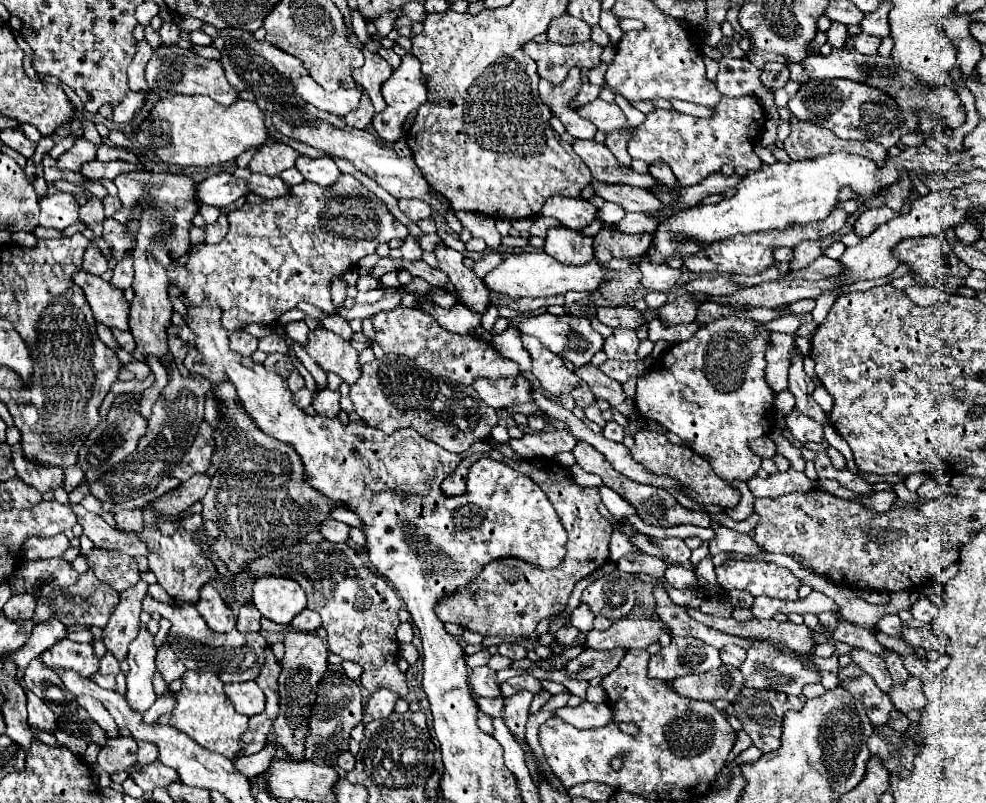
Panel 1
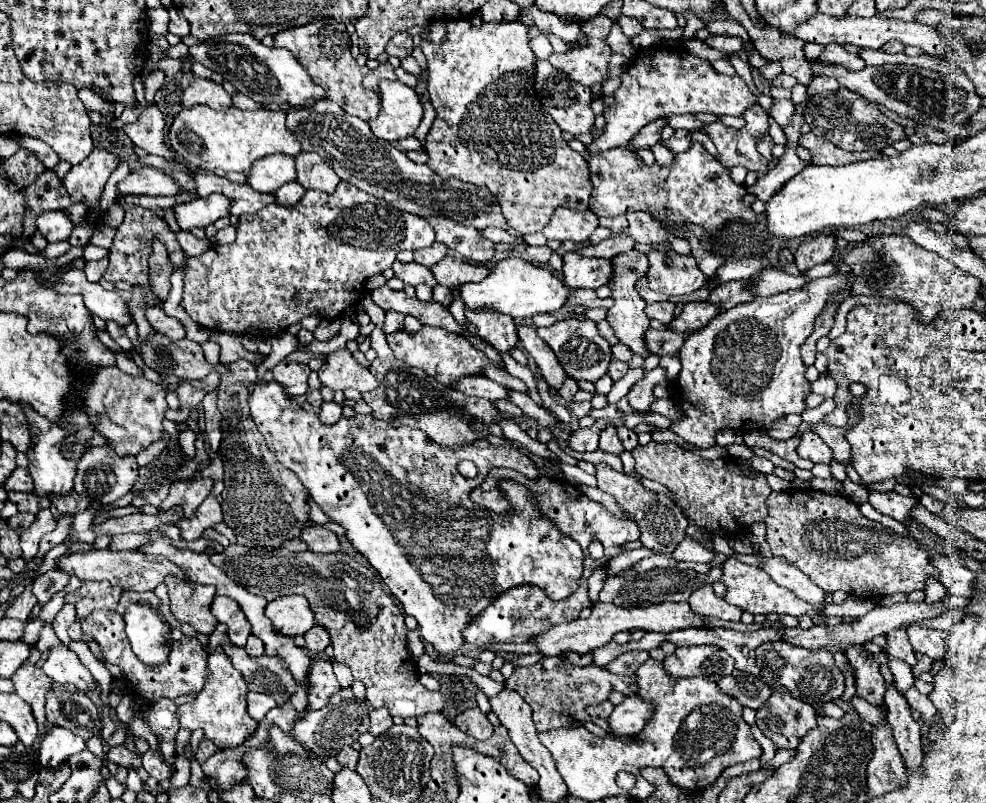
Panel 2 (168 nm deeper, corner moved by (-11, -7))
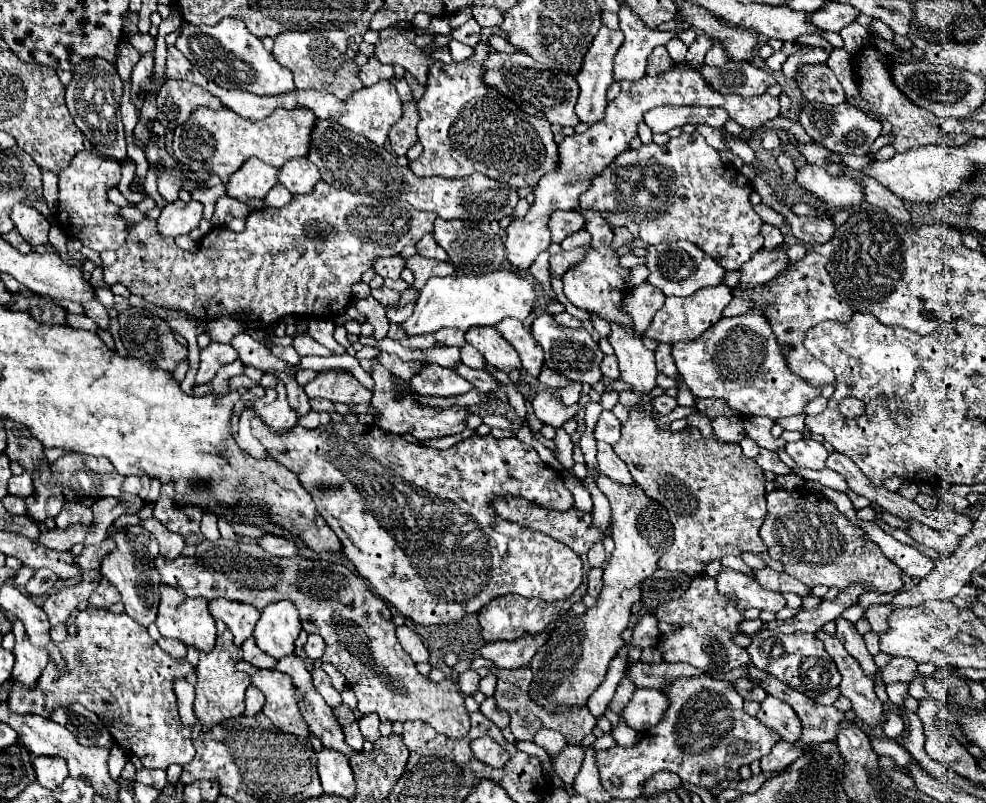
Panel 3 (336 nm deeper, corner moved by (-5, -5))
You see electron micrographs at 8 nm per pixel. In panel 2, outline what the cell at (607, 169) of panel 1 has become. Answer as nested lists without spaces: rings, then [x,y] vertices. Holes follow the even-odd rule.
[[[692,142],[688,152],[674,154],[672,164],[668,166],[648,166],[636,152],[624,146],[596,154],[588,160],[588,164],[594,184],[590,210],[596,216],[624,216],[628,210],[648,212],[652,218],[666,224],[668,234],[684,238],[690,244],[700,270],[710,278],[726,262],[726,252],[708,252],[708,248],[704,248],[704,244],[700,244],[694,236],[688,236],[684,228],[688,228],[688,224],[700,224],[710,236],[720,240],[718,232],[722,232],[730,222],[742,222],[746,228],[752,228],[758,222],[756,212],[744,202],[746,188],[736,184],[730,178],[730,172],[714,156],[710,156],[700,142]],[[676,224],[680,224],[680,228],[672,232]]]

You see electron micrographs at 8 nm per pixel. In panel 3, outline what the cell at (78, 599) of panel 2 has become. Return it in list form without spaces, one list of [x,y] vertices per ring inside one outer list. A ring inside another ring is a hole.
[[[100,578],[96,590],[88,598],[88,604],[90,606],[98,606],[98,608],[110,608],[116,602],[120,602],[118,590],[114,590],[114,586],[110,586],[110,582],[106,578]]]

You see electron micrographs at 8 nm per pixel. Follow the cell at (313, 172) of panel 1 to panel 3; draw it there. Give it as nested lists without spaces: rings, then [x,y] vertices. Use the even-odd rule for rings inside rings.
[[[304,156],[292,158],[278,172],[280,184],[284,184],[292,194],[310,194],[314,186],[322,180],[320,170]]]

